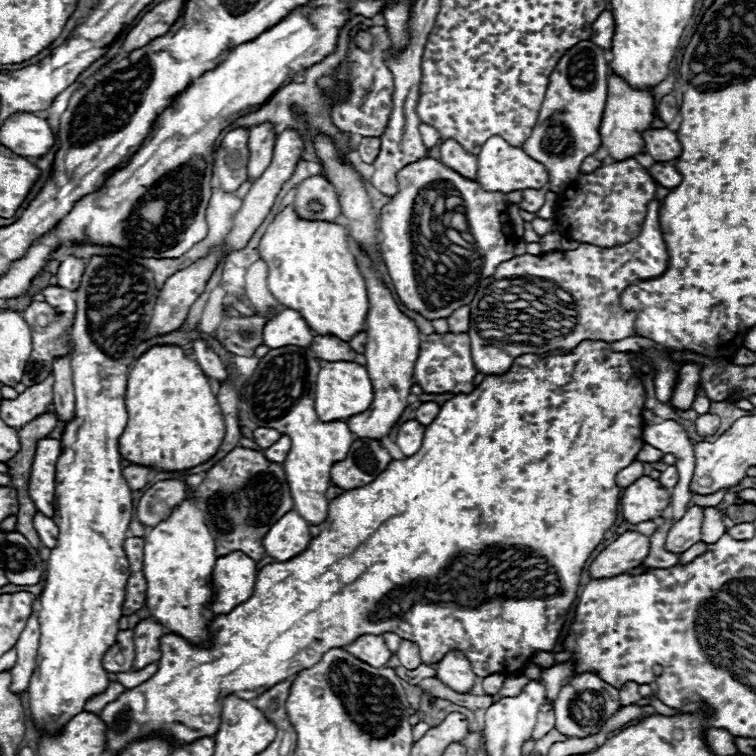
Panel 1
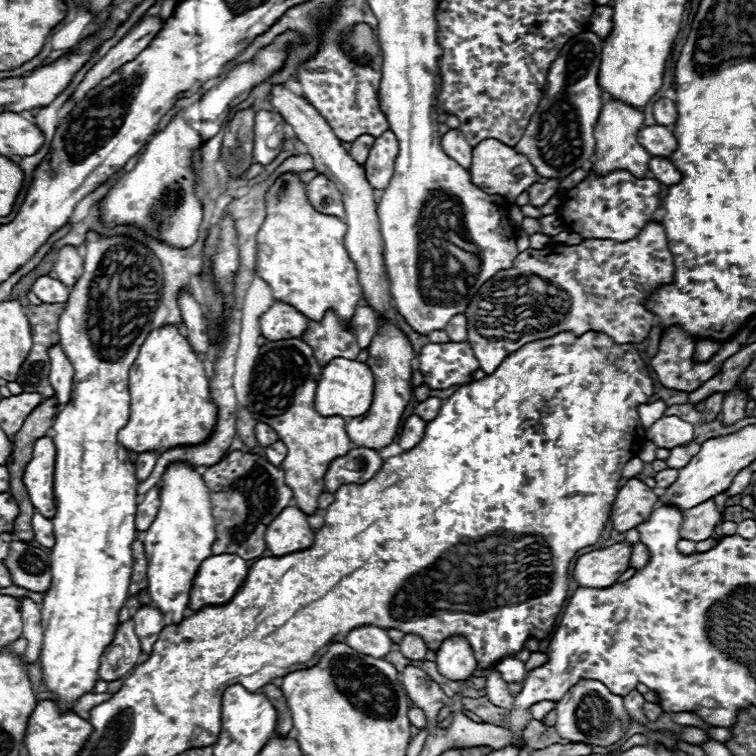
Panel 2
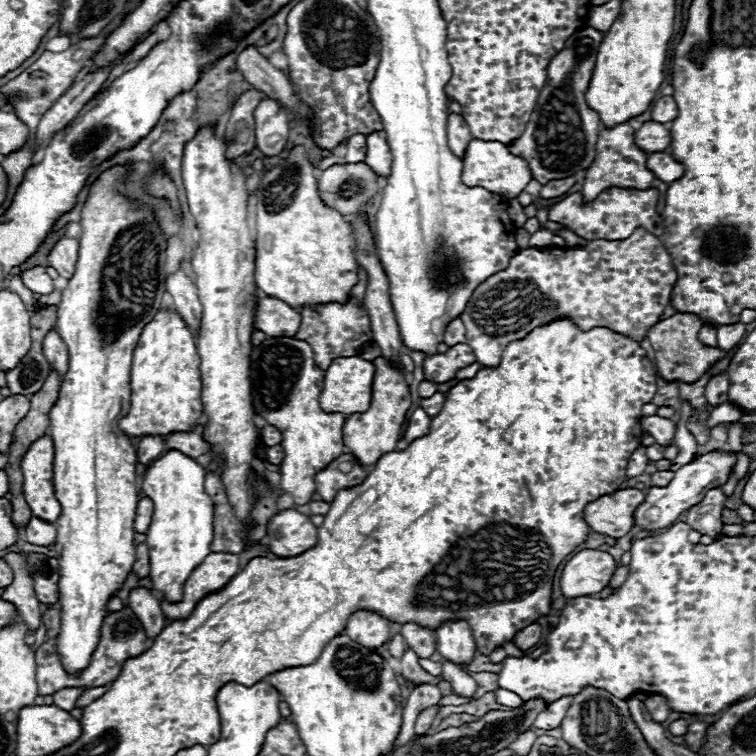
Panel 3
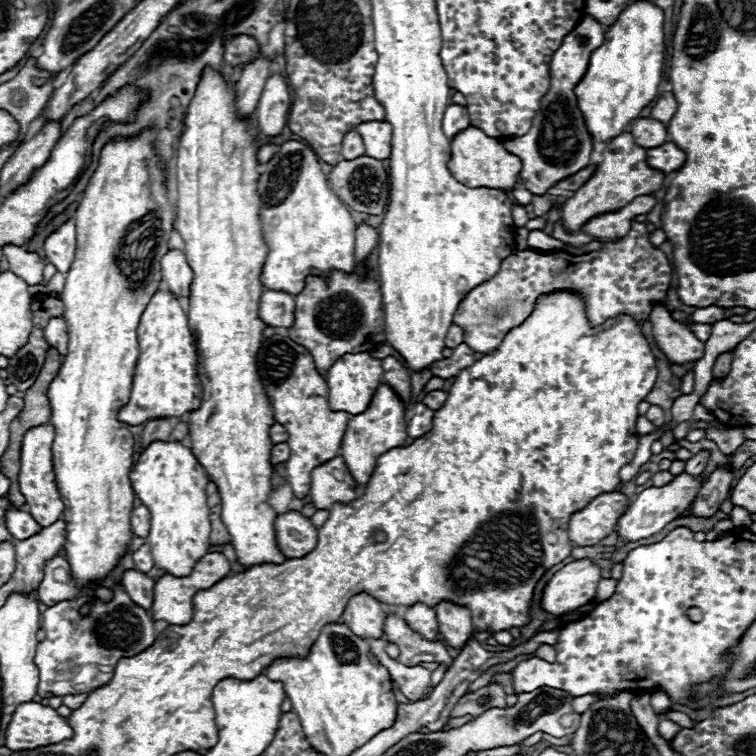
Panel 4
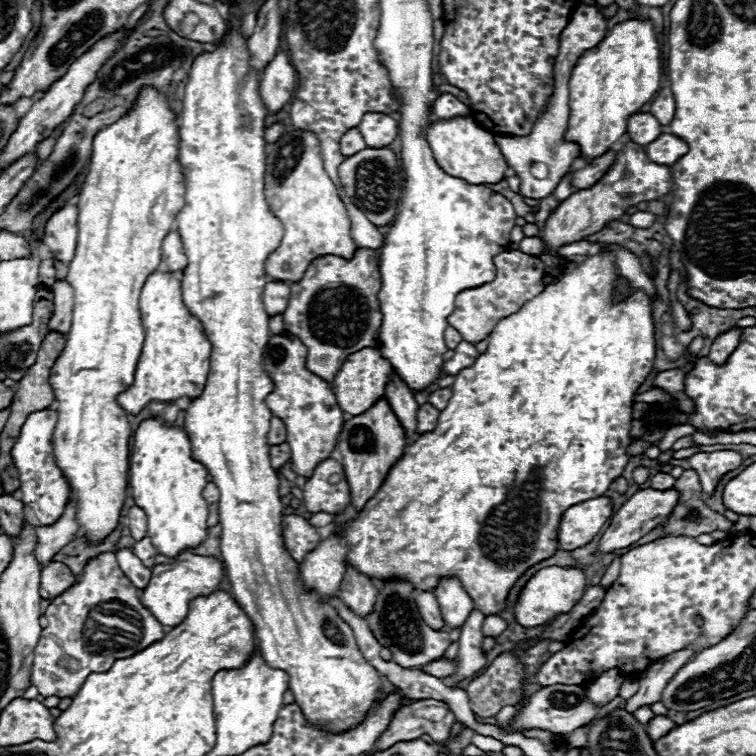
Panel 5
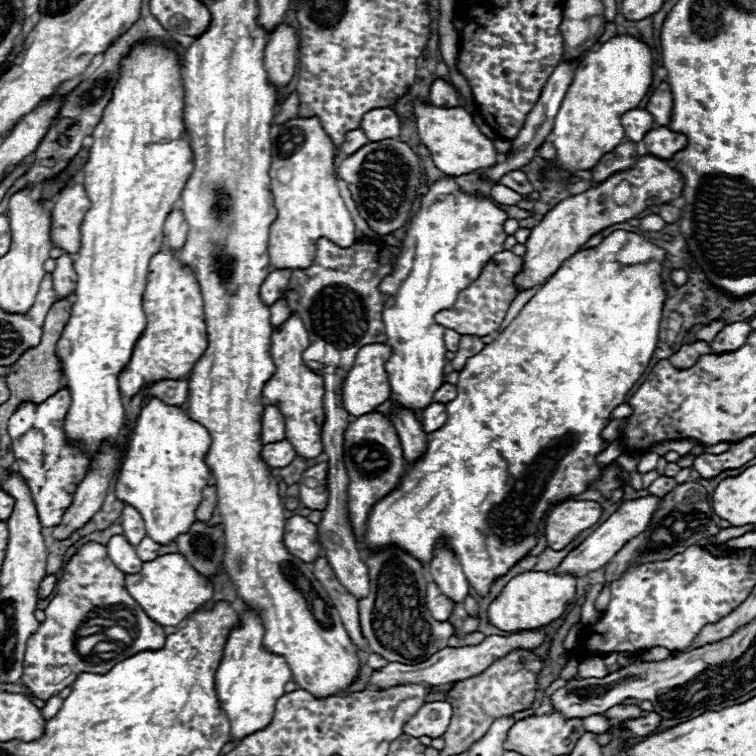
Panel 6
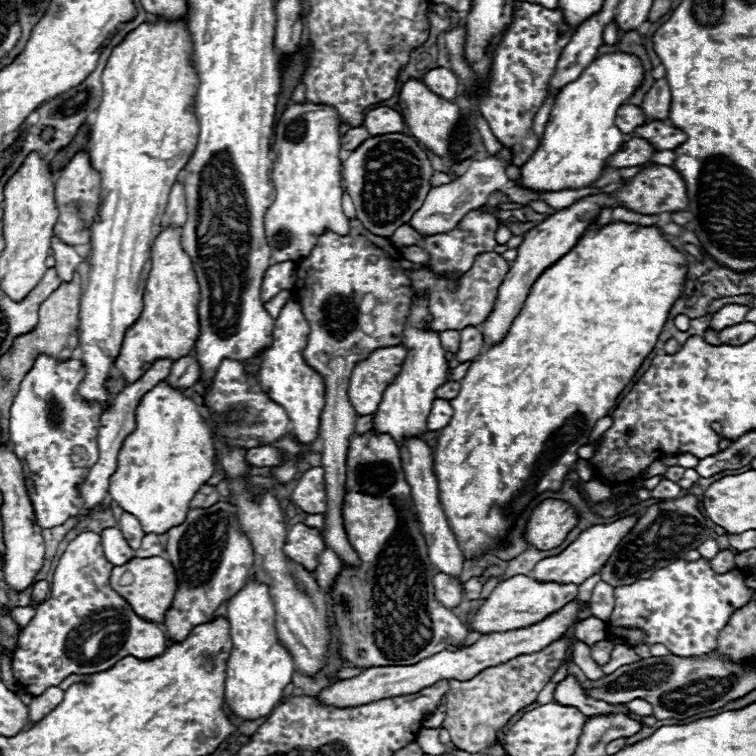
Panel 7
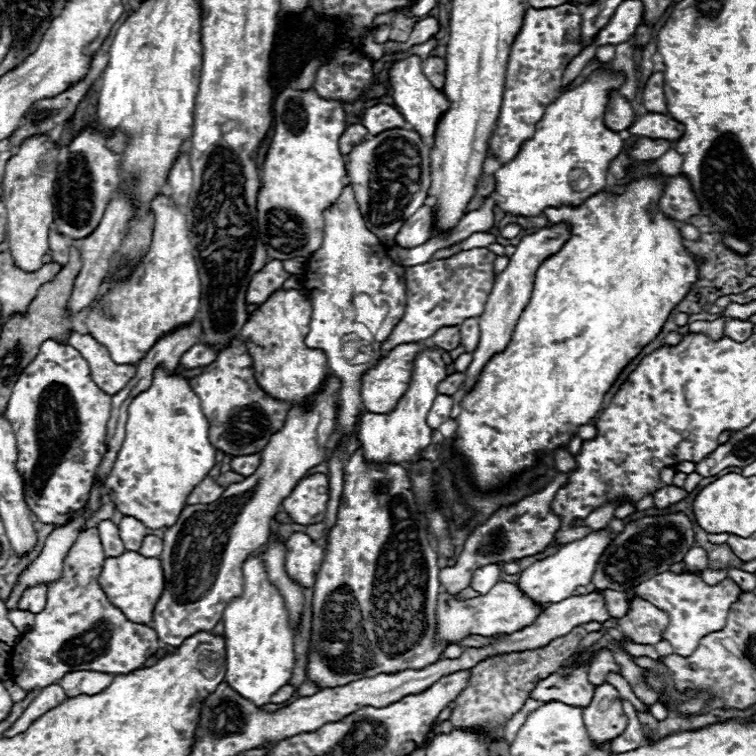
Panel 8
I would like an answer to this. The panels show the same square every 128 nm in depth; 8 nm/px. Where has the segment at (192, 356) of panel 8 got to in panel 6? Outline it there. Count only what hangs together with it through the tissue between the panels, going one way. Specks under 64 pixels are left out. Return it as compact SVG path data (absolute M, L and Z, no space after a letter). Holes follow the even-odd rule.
M164 380L156 382L150 390L150 396L156 396L172 406L182 406L188 396L188 380Z

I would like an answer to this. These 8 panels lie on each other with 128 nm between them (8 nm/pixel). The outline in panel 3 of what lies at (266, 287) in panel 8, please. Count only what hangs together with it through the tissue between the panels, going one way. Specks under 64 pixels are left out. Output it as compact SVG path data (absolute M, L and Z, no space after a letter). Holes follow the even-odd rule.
M264 296L256 310L256 328L268 336L294 336L300 328L302 316L296 308L280 298Z

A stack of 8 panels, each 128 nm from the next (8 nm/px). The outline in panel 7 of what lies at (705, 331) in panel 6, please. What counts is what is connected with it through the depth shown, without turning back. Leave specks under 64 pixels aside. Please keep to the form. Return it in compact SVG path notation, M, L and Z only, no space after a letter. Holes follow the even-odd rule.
M726 304L724 308L720 308L714 316L712 316L712 322L710 326L714 330L722 330L726 326L734 326L734 324L740 324L744 322L744 316L750 312L748 306L742 306L742 304Z

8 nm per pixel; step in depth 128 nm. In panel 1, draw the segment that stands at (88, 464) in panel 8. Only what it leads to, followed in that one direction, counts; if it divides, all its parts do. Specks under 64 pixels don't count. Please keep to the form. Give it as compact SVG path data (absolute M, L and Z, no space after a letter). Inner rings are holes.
M42 438L36 444L36 454L28 478L28 494L36 504L36 510L44 516L54 516L54 474L56 460L60 456L60 440Z

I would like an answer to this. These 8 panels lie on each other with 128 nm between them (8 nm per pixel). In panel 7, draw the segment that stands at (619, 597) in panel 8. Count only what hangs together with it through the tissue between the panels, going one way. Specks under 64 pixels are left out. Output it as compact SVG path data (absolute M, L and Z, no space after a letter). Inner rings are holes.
M598 582L594 592L592 592L592 598L590 598L590 610L592 610L592 616L600 618L600 620L610 620L612 616L612 610L614 610L614 588L608 586L606 582Z

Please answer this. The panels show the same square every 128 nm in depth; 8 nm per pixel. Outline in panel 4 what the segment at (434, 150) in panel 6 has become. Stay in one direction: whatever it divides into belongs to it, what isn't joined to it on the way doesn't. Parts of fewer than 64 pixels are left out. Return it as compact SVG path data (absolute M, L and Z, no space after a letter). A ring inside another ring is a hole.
M468 126L466 130L462 130L450 140L448 170L452 170L452 176L464 186L470 186L470 188L486 186L486 188L498 188L498 190L512 190L518 184L520 168L522 168L520 158L510 154L498 138L486 136L480 128Z

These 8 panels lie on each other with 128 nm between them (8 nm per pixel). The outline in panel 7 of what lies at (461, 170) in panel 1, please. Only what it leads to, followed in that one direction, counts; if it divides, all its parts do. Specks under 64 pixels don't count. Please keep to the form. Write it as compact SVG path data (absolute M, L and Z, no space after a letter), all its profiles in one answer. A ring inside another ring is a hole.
M434 68L424 74L424 84L438 96L454 100L458 96L458 78L448 68Z

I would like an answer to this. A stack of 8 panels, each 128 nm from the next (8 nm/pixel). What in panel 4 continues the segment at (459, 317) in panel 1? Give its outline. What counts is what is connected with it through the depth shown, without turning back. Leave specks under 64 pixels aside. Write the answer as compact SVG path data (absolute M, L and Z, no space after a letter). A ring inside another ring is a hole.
M452 324L452 326L450 326L450 330L448 330L448 334L446 334L446 338L444 338L444 342L446 342L446 346L448 346L448 348L454 348L454 346L458 346L460 342L464 342L462 328L460 328L460 326L456 326L456 324Z

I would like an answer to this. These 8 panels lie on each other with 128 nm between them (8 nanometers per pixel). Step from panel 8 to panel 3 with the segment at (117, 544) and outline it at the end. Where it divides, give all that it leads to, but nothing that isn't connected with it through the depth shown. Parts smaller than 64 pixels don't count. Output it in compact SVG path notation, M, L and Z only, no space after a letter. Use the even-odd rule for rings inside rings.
M148 588L130 590L128 604L136 612L136 616L140 618L140 622L150 638L154 638L162 632L166 618L160 610L160 600L154 596L152 590L148 590Z

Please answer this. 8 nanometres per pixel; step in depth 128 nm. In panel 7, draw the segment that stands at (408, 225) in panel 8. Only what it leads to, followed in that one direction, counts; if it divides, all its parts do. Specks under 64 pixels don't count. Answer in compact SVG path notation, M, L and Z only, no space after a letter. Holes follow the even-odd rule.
M502 150L498 158L484 158L484 160L474 160L470 164L470 168L466 170L464 176L460 176L458 180L432 188L428 192L428 198L424 200L424 206L412 216L412 222L408 222L420 236L428 236L428 234L442 234L444 230L452 230L452 226L456 226L456 222L460 222L468 212L480 208L482 204L488 202L490 194L494 194L496 190L502 190L508 182L508 176L504 172L504 166L510 164L510 150Z

